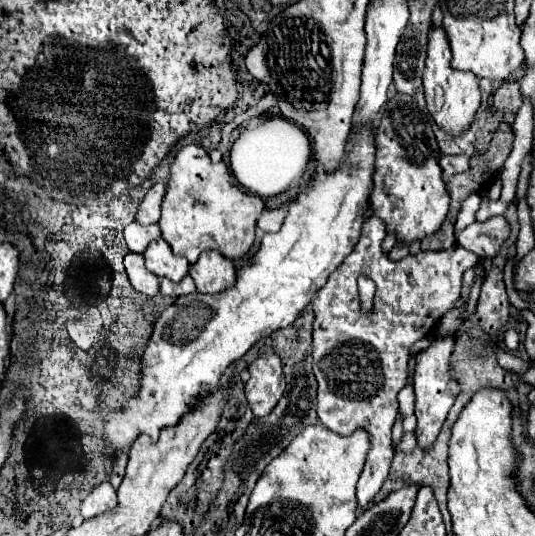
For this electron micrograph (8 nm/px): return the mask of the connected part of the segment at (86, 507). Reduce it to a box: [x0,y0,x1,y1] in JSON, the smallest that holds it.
[81,483,117,519]

